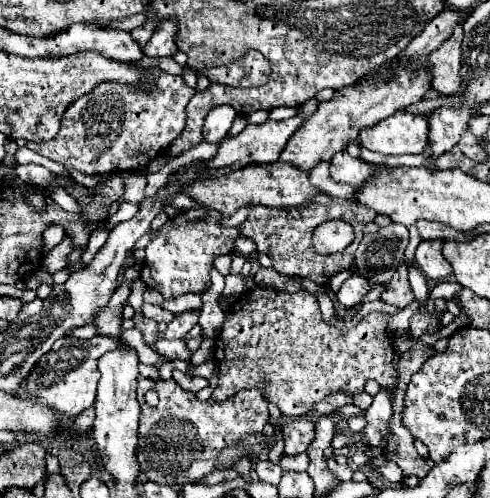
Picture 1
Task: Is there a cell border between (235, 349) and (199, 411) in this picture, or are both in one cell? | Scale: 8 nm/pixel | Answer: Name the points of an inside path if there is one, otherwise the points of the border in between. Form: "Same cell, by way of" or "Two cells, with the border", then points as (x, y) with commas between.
Two cells, with the border (212, 397), (215, 401), (224, 401), (225, 399), (230, 398), (230, 396), (234, 396), (234, 394), (237, 394), (240, 390), (259, 388)

